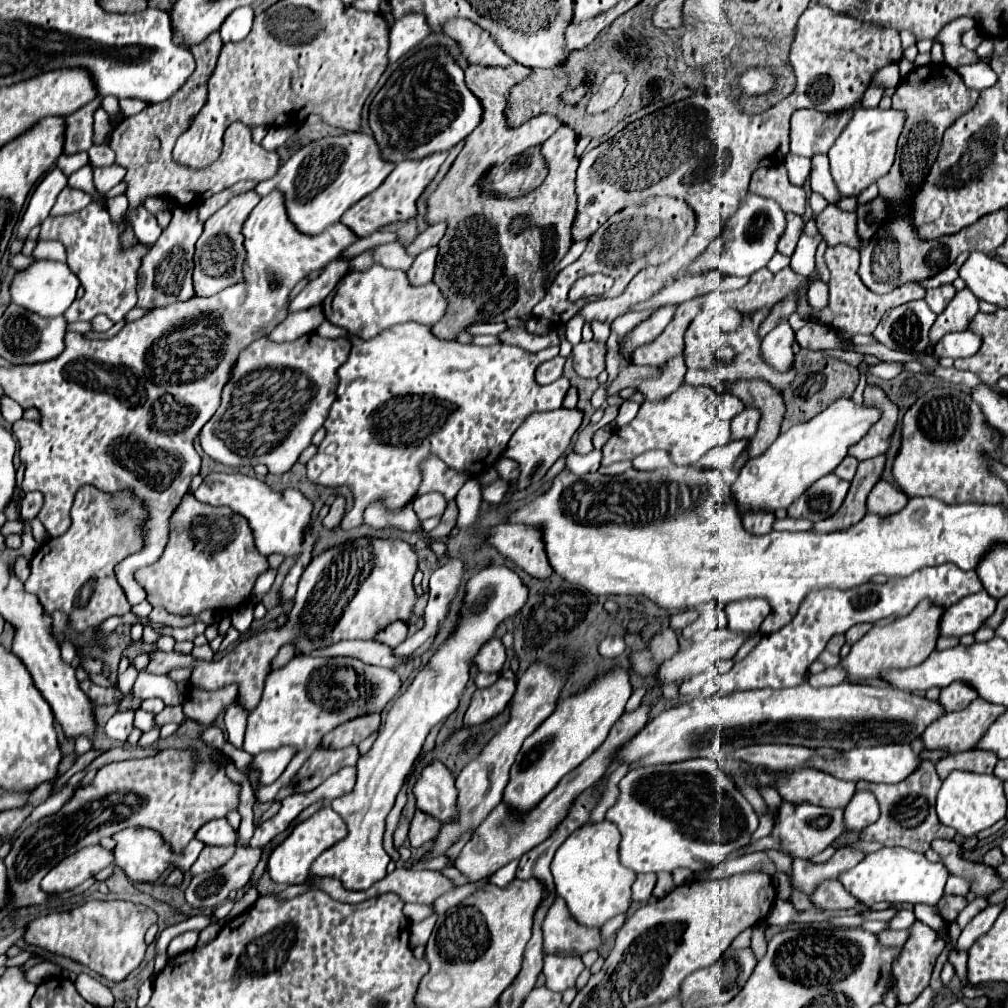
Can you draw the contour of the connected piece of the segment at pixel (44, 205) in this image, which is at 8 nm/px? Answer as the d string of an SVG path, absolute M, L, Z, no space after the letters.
M55 167L53 171L49 171L49 173L43 177L43 181L35 187L35 191L33 191L33 195L31 195L31 201L29 201L29 205L27 205L27 211L25 211L25 215L23 215L21 223L19 223L19 231L17 231L19 237L25 239L27 233L29 233L35 225L39 225L39 223L45 221L45 217L49 215L51 207L55 205L57 195L61 193L61 189L63 189L65 185L67 185L67 175L65 175L59 167Z

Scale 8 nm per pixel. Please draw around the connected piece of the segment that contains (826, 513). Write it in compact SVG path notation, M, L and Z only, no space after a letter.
M829 473L815 481L793 505L787 509L789 517L803 517L807 521L821 521L837 513L845 495L849 491L849 481L839 479Z

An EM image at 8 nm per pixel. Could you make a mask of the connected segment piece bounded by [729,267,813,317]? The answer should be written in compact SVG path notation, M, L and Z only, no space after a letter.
M767 267L759 269L749 277L745 287L733 291L729 303L741 313L753 313L757 309L771 309L789 295L797 297L797 313L807 317L813 315L813 307L807 301L807 277L793 273L791 267L785 267L779 273L771 273Z

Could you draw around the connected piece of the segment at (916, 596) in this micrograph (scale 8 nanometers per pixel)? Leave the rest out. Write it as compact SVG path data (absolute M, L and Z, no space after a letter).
M917 571L909 577L891 577L887 583L865 583L845 591L825 589L811 593L805 597L797 617L789 625L777 633L765 635L743 661L735 663L729 673L721 675L721 691L733 693L763 687L797 687L801 685L807 667L825 649L827 641L837 633L845 633L851 625L875 623L877 619L893 615L905 617L923 599L929 599L933 605L947 609L963 597L979 593L981 589L983 585L975 571Z

